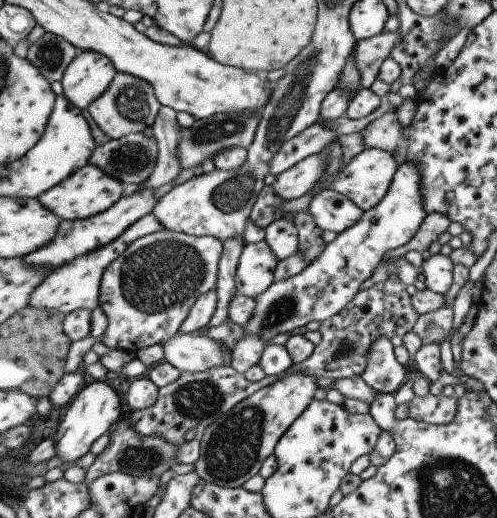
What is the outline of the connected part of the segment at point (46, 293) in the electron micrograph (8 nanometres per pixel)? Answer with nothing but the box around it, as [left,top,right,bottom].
[30,213,166,315]

